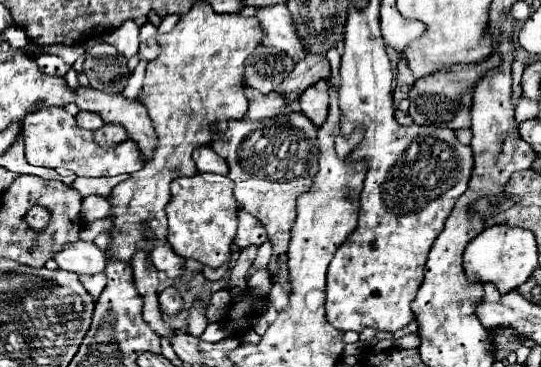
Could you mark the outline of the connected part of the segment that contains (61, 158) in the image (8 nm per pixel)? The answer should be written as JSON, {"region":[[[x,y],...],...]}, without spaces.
{"region":[[[42,107],[22,121],[22,137],[26,145],[26,161],[32,165],[52,167],[52,169],[70,169],[74,175],[82,177],[114,177],[114,175],[130,175],[142,167],[140,149],[134,141],[124,141],[114,149],[102,149],[94,143],[90,131],[80,129],[76,119],[68,115],[64,109]]]}

